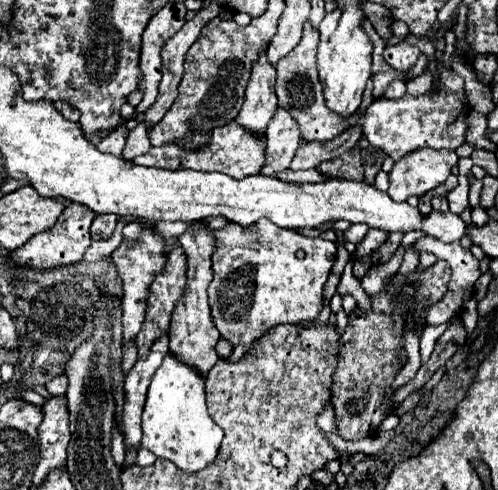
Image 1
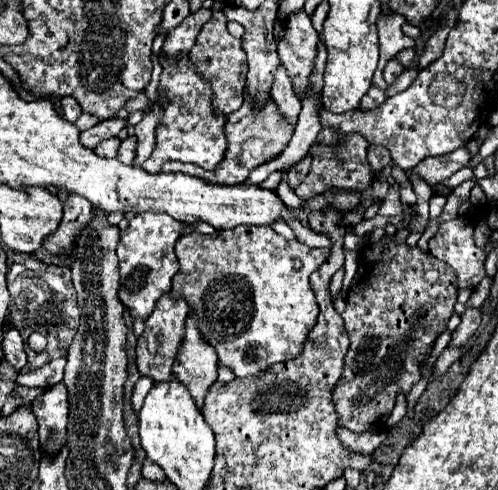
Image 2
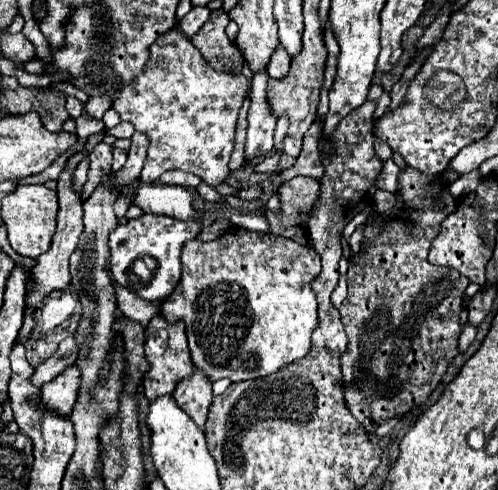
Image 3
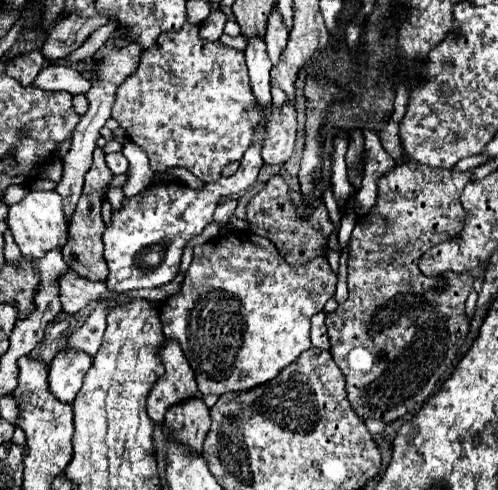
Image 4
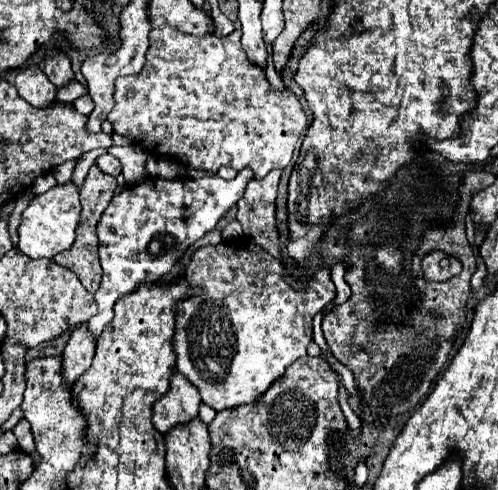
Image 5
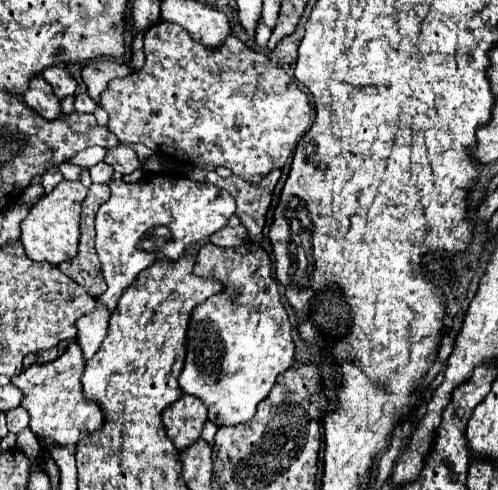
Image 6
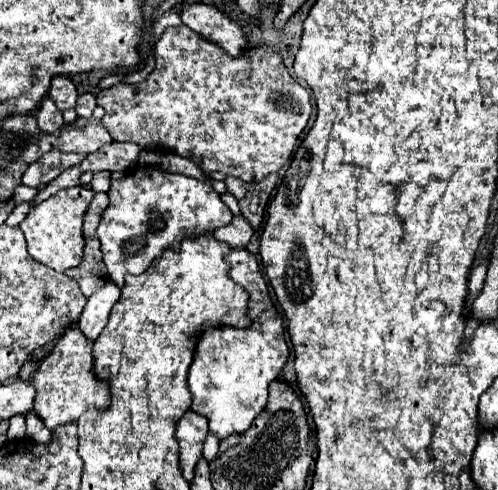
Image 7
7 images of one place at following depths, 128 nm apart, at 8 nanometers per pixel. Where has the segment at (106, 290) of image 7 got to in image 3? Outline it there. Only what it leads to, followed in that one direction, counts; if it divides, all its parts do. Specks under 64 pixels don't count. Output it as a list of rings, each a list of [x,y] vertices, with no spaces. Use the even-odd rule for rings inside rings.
[[[70,364],[64,372],[60,372],[60,376],[44,384],[40,404],[62,416],[70,416],[76,404],[78,388],[80,388],[80,368],[76,368],[76,364]]]

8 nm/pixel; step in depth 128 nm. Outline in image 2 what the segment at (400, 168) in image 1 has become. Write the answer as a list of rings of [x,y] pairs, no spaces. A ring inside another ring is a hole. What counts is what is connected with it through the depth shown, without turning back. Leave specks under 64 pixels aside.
[[[458,148],[456,152],[450,152],[448,156],[436,156],[436,158],[428,158],[428,160],[422,160],[414,170],[410,172],[416,172],[420,174],[430,186],[436,186],[440,184],[442,180],[450,178],[454,172],[458,172],[460,168],[466,168],[470,166],[470,160],[472,160],[472,154],[466,150],[466,148]],[[398,184],[390,186],[386,200],[378,208],[378,214],[382,216],[396,216],[396,214],[400,214],[400,186]]]

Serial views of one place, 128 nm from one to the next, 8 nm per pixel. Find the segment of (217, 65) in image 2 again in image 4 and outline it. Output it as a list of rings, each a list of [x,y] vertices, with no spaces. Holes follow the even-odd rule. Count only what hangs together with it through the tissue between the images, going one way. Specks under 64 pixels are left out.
[[[214,10],[208,20],[204,20],[204,24],[200,26],[200,36],[206,40],[218,40],[224,32],[224,24],[226,24],[226,16],[220,10]]]

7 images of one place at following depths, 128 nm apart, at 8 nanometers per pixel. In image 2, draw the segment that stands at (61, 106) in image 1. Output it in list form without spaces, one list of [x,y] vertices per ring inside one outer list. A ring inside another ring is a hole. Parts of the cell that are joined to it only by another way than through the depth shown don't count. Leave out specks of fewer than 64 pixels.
[[[72,96],[62,98],[62,110],[64,110],[64,116],[66,116],[68,122],[76,122],[76,118],[82,114],[80,104]]]

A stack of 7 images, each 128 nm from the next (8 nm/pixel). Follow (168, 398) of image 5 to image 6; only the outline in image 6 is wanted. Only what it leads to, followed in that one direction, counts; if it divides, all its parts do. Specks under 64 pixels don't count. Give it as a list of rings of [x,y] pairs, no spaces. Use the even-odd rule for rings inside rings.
[[[184,394],[178,402],[164,410],[166,434],[180,452],[200,438],[206,420],[208,408],[204,408],[204,404],[190,394]]]

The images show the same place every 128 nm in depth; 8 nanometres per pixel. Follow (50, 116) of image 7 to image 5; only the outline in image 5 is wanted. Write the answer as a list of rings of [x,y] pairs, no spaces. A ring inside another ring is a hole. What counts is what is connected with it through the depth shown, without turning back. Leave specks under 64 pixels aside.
[[[36,64],[16,74],[14,86],[18,94],[34,108],[46,108],[56,100],[56,86],[52,86],[52,82],[44,76],[44,72]]]

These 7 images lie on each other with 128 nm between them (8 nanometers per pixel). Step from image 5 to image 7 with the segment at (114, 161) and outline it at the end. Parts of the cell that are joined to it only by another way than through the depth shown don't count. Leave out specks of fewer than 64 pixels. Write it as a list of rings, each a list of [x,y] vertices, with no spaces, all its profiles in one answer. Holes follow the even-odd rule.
[[[94,172],[94,178],[92,178],[92,182],[90,182],[90,186],[92,186],[92,190],[94,192],[108,192],[108,188],[110,188],[110,172]]]

